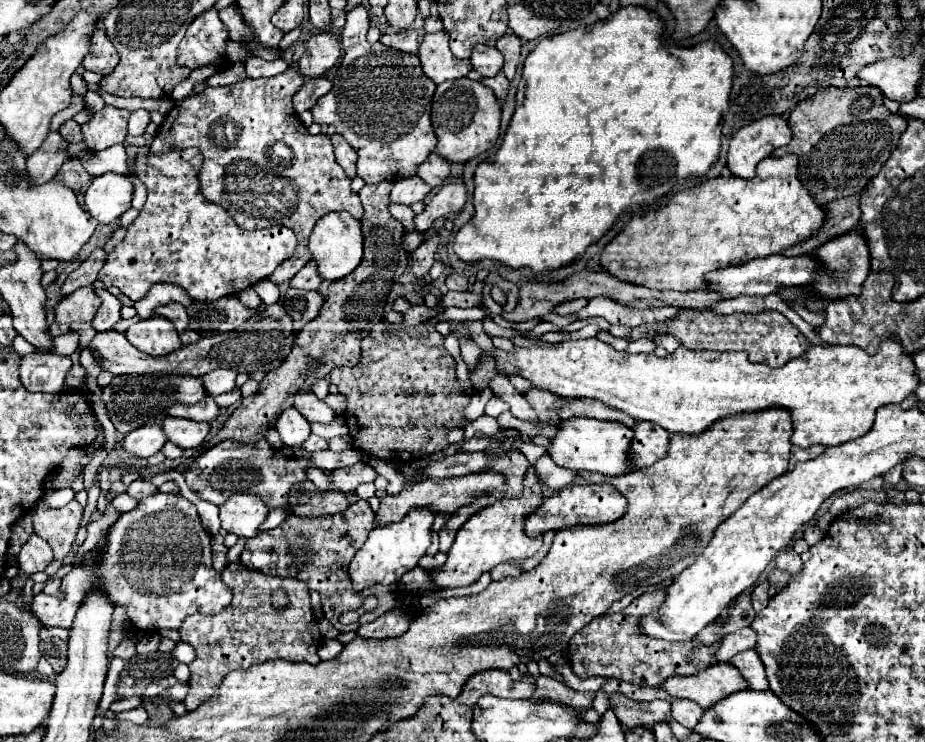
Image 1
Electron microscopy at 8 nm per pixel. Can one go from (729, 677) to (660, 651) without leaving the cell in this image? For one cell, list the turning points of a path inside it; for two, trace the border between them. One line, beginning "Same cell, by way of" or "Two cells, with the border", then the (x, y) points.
Two cells, with the border (661, 687), (672, 676), (694, 675), (709, 668), (716, 662)

